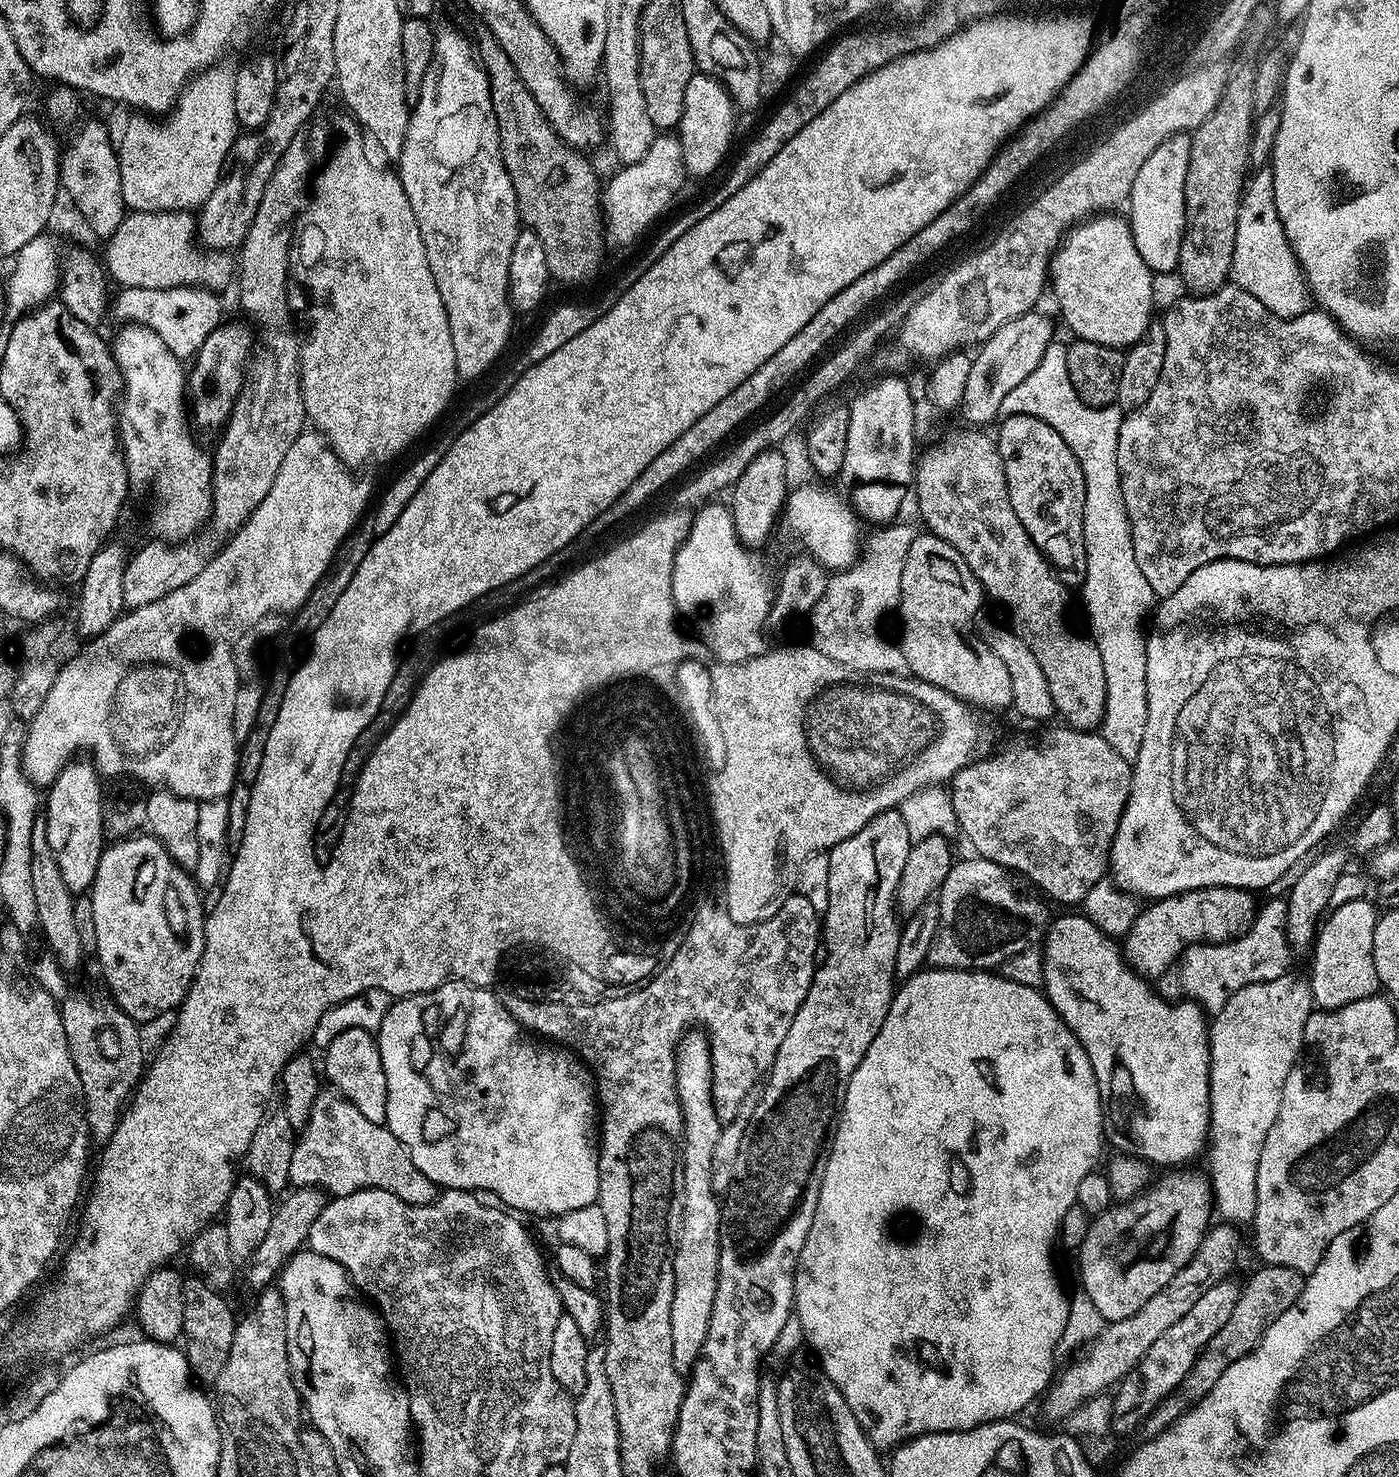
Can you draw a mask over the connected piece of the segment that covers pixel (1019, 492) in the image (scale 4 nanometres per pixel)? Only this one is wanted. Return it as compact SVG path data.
M1018 414L1003 417L999 424L1000 433L995 433L994 439L1002 458L1006 486L1010 494L1010 506L1014 506L1014 514L1022 518L1022 526L1026 526L1026 534L1030 534L1040 553L1056 569L1062 583L1069 586L1083 585L1086 574L1086 538L1084 537L1086 482L1078 458L1074 458L1070 446L1062 442L1062 434L1058 434L1054 426L1042 422L1042 418Z

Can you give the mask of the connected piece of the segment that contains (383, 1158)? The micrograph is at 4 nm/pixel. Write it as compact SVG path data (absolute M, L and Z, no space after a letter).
M321 1090L318 1098L314 1098L308 1120L295 1137L289 1178L297 1188L319 1188L333 1197L345 1196L363 1188L377 1188L402 1198L402 1202L431 1204L438 1195L438 1186L414 1166L410 1154L402 1146L402 1142L394 1138L392 1131L384 1124L370 1122L366 1114L358 1111L358 1106L351 1104L335 1090Z

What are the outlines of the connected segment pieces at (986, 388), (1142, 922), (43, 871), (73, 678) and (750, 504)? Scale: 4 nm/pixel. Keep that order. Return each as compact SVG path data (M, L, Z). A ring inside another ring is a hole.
M1040 310L1024 312L1020 316L1010 318L1001 328L975 349L972 356L970 374L966 377L966 390L958 403L958 411L965 416L967 423L972 426L988 426L992 419L1000 416L1002 398L1042 362L1048 345L1053 343L1052 320L1043 316Z
M1232 887L1197 888L1167 896L1149 903L1137 913L1131 930L1122 938L1124 958L1133 971L1147 980L1162 975L1177 961L1190 945L1199 943L1223 943L1239 935L1251 924L1258 910L1255 896L1247 889Z
M37 822L33 828L33 837L30 841L33 846L33 861L31 862L31 885L34 886L34 899L37 907L36 923L48 939L47 948L51 955L56 957L61 969L76 968L86 959L82 946L82 938L78 938L78 922L74 922L74 894L62 879L62 870L58 870L58 862L54 862L54 854L50 850L50 842L46 834L46 826Z
M305 430L301 432L298 438L294 438L294 446L290 446L290 451L286 453L286 458L282 458L282 466L278 466L278 478L274 478L274 486L270 486L270 490L266 494L266 498L262 498L262 502L255 508L253 512L248 516L247 522L238 529L237 532L233 532L230 539L221 547L220 551L212 557L207 566L204 567L202 571L199 572L194 578L190 578L190 582L186 582L186 586L178 586L176 590L170 590L164 598L158 598L156 602L150 602L148 606L142 606L141 608L134 608L128 611L125 611L121 616L107 628L106 631L101 636L91 637L87 641L88 644L84 649L81 650L77 656L72 656L68 661L64 660L63 663L59 665L59 672L56 679L54 680L54 686L50 689L50 694L47 695L45 702L42 703L42 708L38 710L38 714L34 714L31 720L27 721L27 732L25 734L25 742L23 748L23 765L24 772L36 786L51 786L52 783L58 778L58 774L66 767L68 761L73 759L77 754L83 753L80 752L83 748L88 748L87 755L90 757L91 763L95 764L97 773L101 777L107 778L107 776L112 776L111 778L131 778L144 786L155 786L160 790L167 790L178 794L179 796L185 796L194 801L201 800L223 800L229 794L228 791L232 787L237 787L238 784L238 743L235 740L234 736L234 698L240 686L242 685L242 676L238 671L238 665L234 659L234 653L236 650L236 643L242 638L242 634L246 634L246 630L250 630L250 626L254 626L254 622L258 622L258 618L266 618L266 614L271 612L281 612L284 614L292 614L300 609L305 602L307 602L308 596L314 590L315 586L323 577L327 574L328 569L333 564L333 560L336 556L336 552L340 548L340 544L347 539L349 533L357 527L356 519L364 512L364 507L368 504L368 484L364 480L359 480L355 476L353 469L343 463L340 460L336 451L328 445L327 440L320 435L319 432L315 430Z
M773 447L758 454L730 489L734 530L746 546L766 543L771 538L772 531L781 523L790 483L788 484L788 460L780 452L779 447Z

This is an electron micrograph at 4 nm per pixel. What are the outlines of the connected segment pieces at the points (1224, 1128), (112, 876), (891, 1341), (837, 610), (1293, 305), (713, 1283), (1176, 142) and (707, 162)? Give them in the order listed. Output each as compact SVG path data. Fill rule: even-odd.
M1285 974L1274 978L1270 982L1254 982L1250 986L1242 986L1238 994L1222 1006L1211 1017L1208 1025L1208 1138L1206 1141L1206 1157L1208 1156L1207 1175L1212 1186L1212 1199L1214 1212L1221 1221L1235 1226L1247 1225L1251 1221L1256 1209L1256 1191L1258 1190L1258 1158L1262 1154L1262 1142L1266 1142L1266 1134L1270 1134L1270 1126L1274 1126L1274 1118L1278 1118L1278 1106L1282 1102L1282 1086L1286 1082L1286 1074L1290 1074L1296 1061L1300 1059L1304 1050L1304 1023L1306 1018L1314 1011L1312 990L1307 979L1295 980L1292 974Z
M137 834L117 839L105 847L90 895L94 906L94 931L98 933L94 956L100 959L112 1000L137 1022L159 1020L163 1012L175 1013L188 995L204 953L206 904L200 901L202 892L195 879L178 867L155 836Z
M925 967L912 973L897 987L890 1010L886 1014L886 1022L882 1022L882 1030L878 1030L878 1038L870 1042L870 1050L858 1062L858 1070L850 1078L846 1086L844 1103L840 1105L838 1119L832 1133L832 1143L828 1149L828 1161L824 1164L824 1173L820 1183L820 1193L814 1210L810 1232L806 1234L806 1242L800 1251L800 1257L794 1269L794 1315L800 1319L807 1347L816 1351L815 1359L823 1368L830 1382L838 1386L842 1398L846 1398L846 1406L854 1410L854 1418L858 1418L858 1426L864 1428L868 1440L877 1450L891 1450L898 1444L912 1439L913 1436L925 1436L927 1432L957 1432L970 1430L974 1426L989 1424L995 1420L1006 1420L1015 1417L1032 1399L1043 1397L1053 1379L1052 1355L1060 1348L1060 1339L1066 1330L1068 1321L1069 1293L1064 1293L1060 1280L1056 1277L1056 1268L1052 1265L1052 1243L1057 1243L1060 1235L1060 1223L1066 1218L1066 1210L1077 1207L1076 1195L1078 1186L1086 1174L1097 1171L1100 1151L1106 1144L1106 1113L1100 1103L1098 1082L1094 1078L1094 1066L1090 1066L1090 1058L1086 1058L1086 1050L1074 1038L1074 1034L1066 1026L1063 1018L1056 1013L1054 1006L1039 988L1022 986L1018 982L1008 980L1003 974L992 970L973 970L970 968L934 968Z
M892 522L887 526L876 530L872 537L865 539L862 551L847 568L837 571L836 576L824 585L822 598L812 608L810 621L812 620L812 637L810 643L813 648L822 650L826 658L834 658L834 662L842 662L847 668L853 668L859 672L889 672L890 674L905 675L908 672L906 658L900 652L895 643L887 644L880 637L880 619L887 612L895 613L900 607L900 595L902 594L902 566L906 566L906 554L918 534L918 528L912 524L900 524Z
M1265 166L1251 173L1245 183L1244 195L1238 206L1238 226L1234 234L1234 258L1232 275L1237 288L1246 290L1276 316L1289 320L1309 311L1310 293L1300 260L1294 254L1278 218L1278 206L1274 202L1274 178L1271 167Z
M689 1030L676 1046L676 1093L682 1118L684 1134L680 1142L680 1165L682 1166L682 1222L678 1230L678 1242L674 1254L674 1302L670 1302L670 1339L674 1342L674 1366L681 1374L691 1373L696 1359L700 1357L706 1342L706 1330L710 1330L710 1310L714 1310L714 1294L718 1290L718 1258L720 1257L720 1210L721 1201L711 1186L711 1170L714 1167L714 1146L722 1127L721 1117L716 1114L712 1101L712 1051L708 1049L708 1033Z
M1188 134L1172 136L1166 142L1162 142L1162 146L1154 150L1154 154L1146 158L1146 162L1142 162L1142 170L1138 170L1138 178L1132 187L1132 232L1136 235L1138 254L1142 254L1146 266L1153 270L1175 269L1178 264L1180 243L1186 226L1184 172L1190 166L1191 145L1192 137Z
M694 74L686 82L686 102L682 102L682 118L678 125L678 139L682 146L684 171L689 177L708 176L724 160L732 144L738 109L720 81L713 76Z

